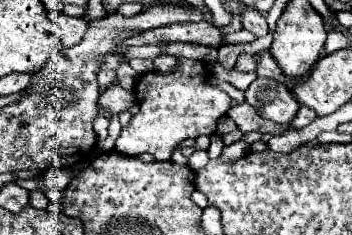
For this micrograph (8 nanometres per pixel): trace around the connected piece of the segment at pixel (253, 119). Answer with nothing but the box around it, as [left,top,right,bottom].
[227,103,295,135]

